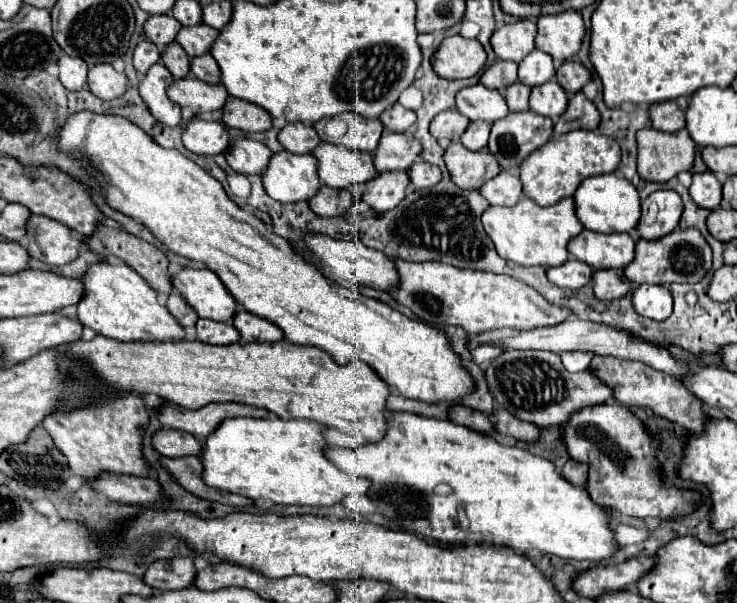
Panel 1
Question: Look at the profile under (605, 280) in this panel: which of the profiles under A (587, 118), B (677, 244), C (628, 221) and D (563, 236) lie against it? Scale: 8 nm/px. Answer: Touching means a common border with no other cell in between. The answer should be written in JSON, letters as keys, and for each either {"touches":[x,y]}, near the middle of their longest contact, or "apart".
{"A":"apart","B":{"touches":[624,276]},"C":"apart","D":"apart"}

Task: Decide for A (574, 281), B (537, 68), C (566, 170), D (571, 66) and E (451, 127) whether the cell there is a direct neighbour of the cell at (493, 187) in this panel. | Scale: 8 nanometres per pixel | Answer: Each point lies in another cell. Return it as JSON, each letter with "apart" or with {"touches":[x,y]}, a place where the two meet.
{"A":"apart","B":"apart","C":{"touches":[520,183]},"D":"apart","E":"apart"}

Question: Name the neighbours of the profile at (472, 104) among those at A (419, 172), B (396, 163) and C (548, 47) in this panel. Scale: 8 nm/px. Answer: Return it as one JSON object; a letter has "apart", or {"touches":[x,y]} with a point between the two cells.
{"A":"apart","B":"apart","C":"apart"}

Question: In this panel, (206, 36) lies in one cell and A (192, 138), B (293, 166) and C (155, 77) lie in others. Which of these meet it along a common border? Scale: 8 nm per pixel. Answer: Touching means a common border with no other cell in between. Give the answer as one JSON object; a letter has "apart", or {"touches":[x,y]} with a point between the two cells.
{"A":"apart","B":"apart","C":"apart"}

